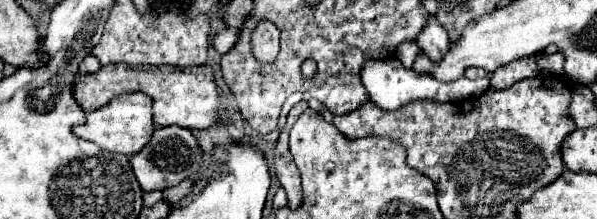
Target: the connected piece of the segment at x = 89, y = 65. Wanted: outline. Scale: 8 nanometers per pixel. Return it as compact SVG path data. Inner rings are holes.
M87 54L85 58L83 58L83 62L81 62L81 66L79 66L79 70L81 70L81 74L91 74L91 72L97 72L101 68L101 64L97 62L97 58L93 56L93 54Z

